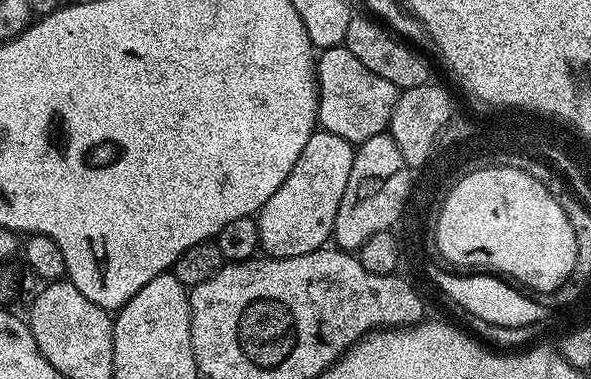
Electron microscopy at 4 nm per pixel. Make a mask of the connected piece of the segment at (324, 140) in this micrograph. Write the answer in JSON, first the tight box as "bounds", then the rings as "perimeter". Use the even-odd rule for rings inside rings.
{"bounds":[255,131,354,258],"perimeter":[[[315,131],[311,135],[311,139],[307,139],[307,147],[303,147],[299,159],[295,159],[295,167],[291,167],[291,175],[287,175],[287,179],[283,179],[283,187],[279,187],[279,191],[275,191],[275,195],[271,195],[271,199],[267,199],[267,203],[255,217],[257,240],[260,248],[269,252],[266,254],[270,258],[307,255],[311,251],[322,248],[332,238],[335,215],[339,211],[343,191],[347,191],[347,178],[351,176],[354,152],[354,142],[334,133]]]}

